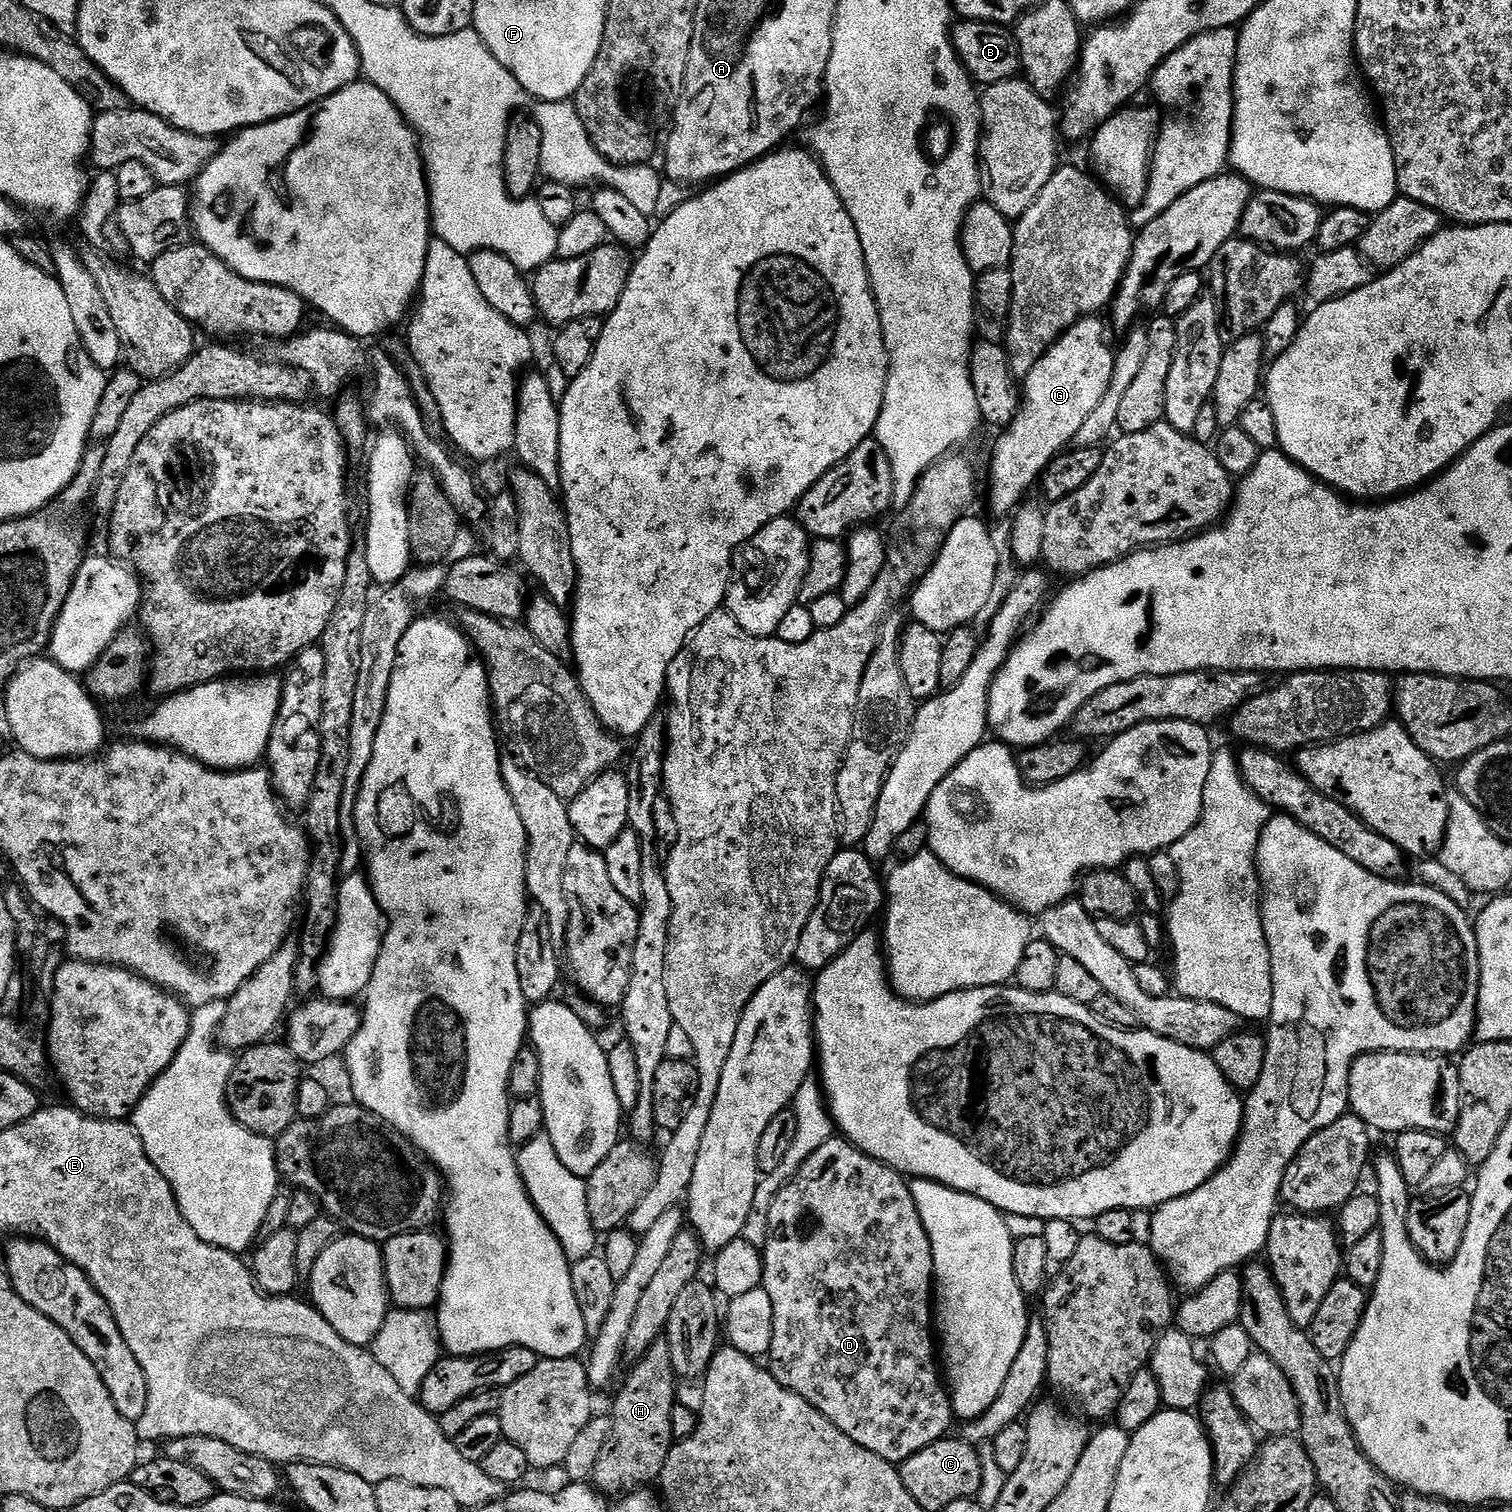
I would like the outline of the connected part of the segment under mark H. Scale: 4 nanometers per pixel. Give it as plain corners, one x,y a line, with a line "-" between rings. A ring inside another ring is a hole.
667,1339
656,1340
654,1346
650,1346
650,1350
646,1350
646,1354
642,1354
631,1367
620,1393
616,1396
616,1401
612,1404
610,1438
606,1438
606,1446
602,1446
602,1455
598,1457
598,1462
592,1471
591,1483
609,1498
619,1498
643,1489
651,1480
652,1483
659,1481
662,1466
674,1443
670,1430
670,1414
678,1403
678,1377
670,1362
670,1346

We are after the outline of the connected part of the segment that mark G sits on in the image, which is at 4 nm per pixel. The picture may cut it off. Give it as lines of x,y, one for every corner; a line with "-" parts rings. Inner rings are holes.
1096,314
1085,316
1074,322
1059,338
1034,362
1034,370
1022,380
1022,395
1016,417
1003,429
1004,432
996,440
992,448
992,465
988,468
988,504
992,507
993,517
1004,518
1015,513
1021,504
1025,503
1028,491
1033,491
1034,485
1044,472
1044,467
1060,455
1075,441
1078,430
1082,428
1086,418
1102,400
1110,386
1110,378
1114,376
1116,348
1108,337
1110,328
1100,321

